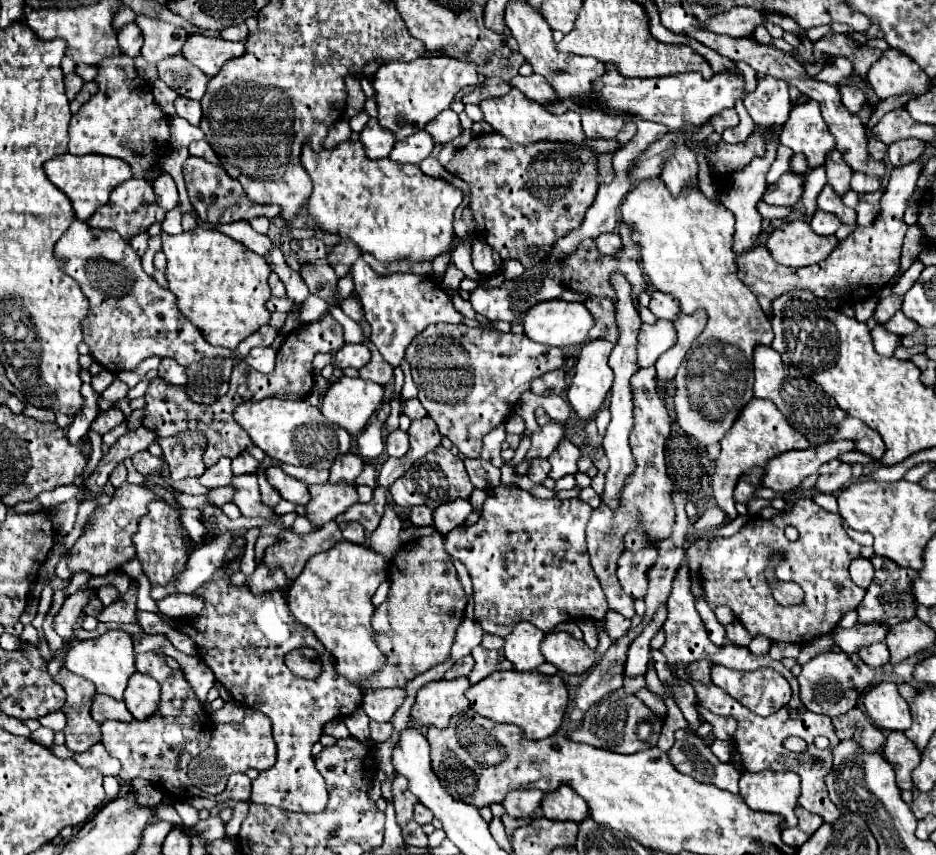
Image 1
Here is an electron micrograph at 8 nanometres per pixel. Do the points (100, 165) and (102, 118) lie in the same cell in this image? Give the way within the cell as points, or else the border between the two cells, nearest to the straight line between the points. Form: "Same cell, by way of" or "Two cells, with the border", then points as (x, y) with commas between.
Two cells, with the border (68, 151), (73, 155), (97, 154), (125, 160), (125, 163), (132, 167), (133, 177)

